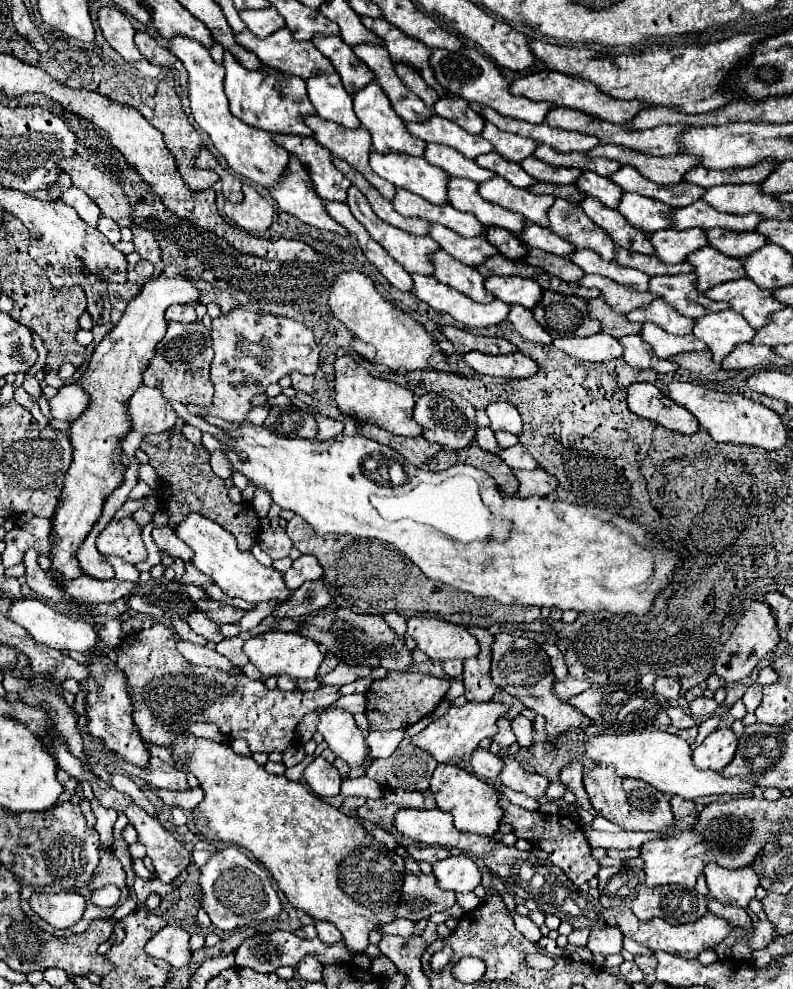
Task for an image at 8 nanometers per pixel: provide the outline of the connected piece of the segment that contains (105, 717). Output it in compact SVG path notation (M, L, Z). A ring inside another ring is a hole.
M106 656L90 658L88 670L90 670L92 678L86 680L84 688L88 690L86 702L88 702L88 718L90 718L88 730L90 730L90 734L104 740L104 744L110 750L120 754L130 764L146 768L150 752L146 750L144 742L142 742L142 738L140 738L140 734L132 722L132 702L130 702L128 692L126 692L124 674L114 664L110 664L110 660Z

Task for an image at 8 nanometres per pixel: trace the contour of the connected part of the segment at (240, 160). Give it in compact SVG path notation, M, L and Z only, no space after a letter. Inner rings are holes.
M174 36L174 40L168 40L168 50L184 64L184 68L190 74L188 96L190 96L190 110L196 124L210 136L216 150L226 158L228 166L236 174L242 174L264 188L272 188L272 184L276 184L276 180L286 170L288 152L274 144L272 134L262 132L258 128L250 128L242 124L242 120L232 116L224 94L224 66L216 64L202 44L188 40L186 36Z

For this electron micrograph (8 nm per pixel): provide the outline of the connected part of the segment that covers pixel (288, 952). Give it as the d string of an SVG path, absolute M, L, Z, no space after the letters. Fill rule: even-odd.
M270 932L262 938L254 936L240 944L234 952L236 964L256 972L274 972L280 966L298 966L306 954L324 954L326 944L320 938L302 940L292 932Z

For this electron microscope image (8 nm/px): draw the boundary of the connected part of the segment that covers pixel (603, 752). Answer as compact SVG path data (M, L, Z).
M632 732L632 734L622 734L622 736L590 736L582 744L584 756L594 760L596 764L610 764L618 770L618 776L622 778L638 778L648 784L652 784L656 790L672 796L678 794L688 800L696 800L702 796L712 796L712 794L748 794L754 786L748 782L742 782L738 778L724 778L720 772L712 770L698 770L692 764L692 750L686 740L672 736L668 732Z

